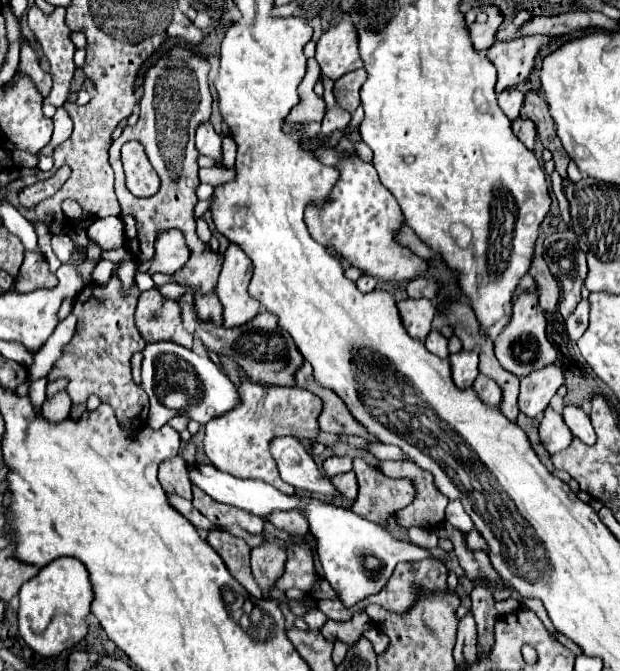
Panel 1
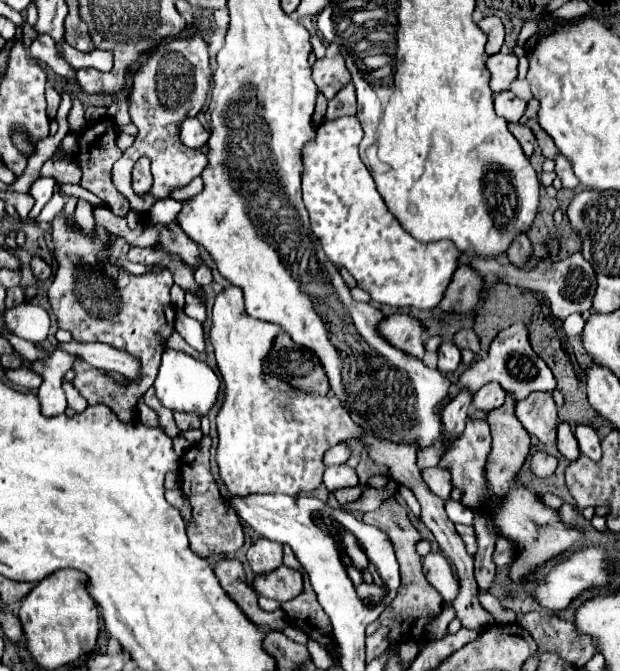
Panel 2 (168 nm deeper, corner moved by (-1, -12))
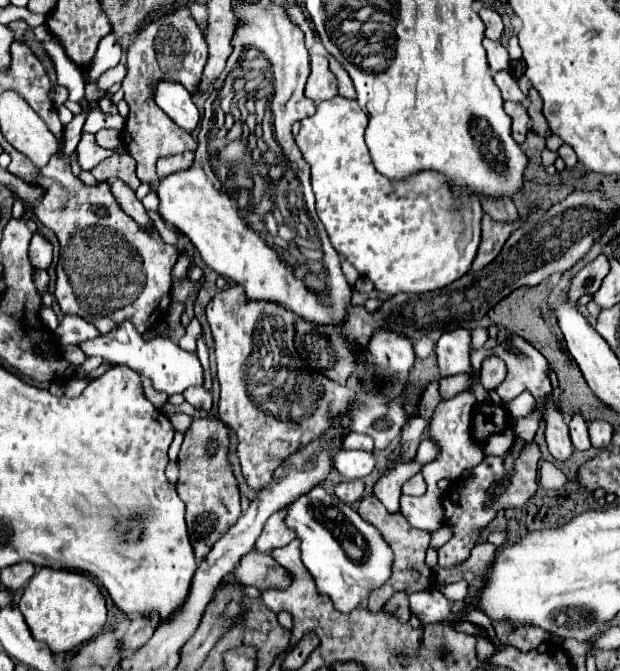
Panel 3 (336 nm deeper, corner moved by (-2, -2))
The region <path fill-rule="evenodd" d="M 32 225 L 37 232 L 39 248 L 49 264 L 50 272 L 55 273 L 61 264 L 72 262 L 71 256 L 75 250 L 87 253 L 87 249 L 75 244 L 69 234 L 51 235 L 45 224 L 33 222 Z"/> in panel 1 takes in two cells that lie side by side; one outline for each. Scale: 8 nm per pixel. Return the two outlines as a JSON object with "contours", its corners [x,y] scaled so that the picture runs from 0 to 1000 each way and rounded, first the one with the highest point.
{"contours":[[[[53,331],[52,335],[56,340],[56,346],[60,346],[60,359],[63,361],[66,377],[79,393],[79,404],[89,407],[89,404],[92,404],[92,401],[98,396],[98,390],[84,373],[82,355],[85,350],[79,346],[79,340],[76,340],[73,334],[66,334],[66,331]]],[[[111,349],[85,350],[82,356],[84,373],[98,393],[116,390],[115,382],[118,382],[116,379],[121,373],[140,377],[140,371],[121,364]]]]}

